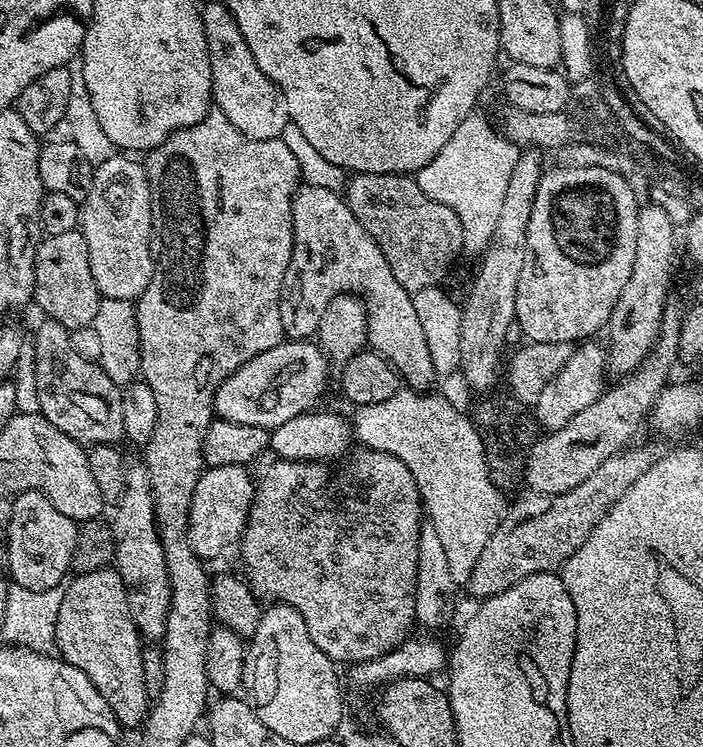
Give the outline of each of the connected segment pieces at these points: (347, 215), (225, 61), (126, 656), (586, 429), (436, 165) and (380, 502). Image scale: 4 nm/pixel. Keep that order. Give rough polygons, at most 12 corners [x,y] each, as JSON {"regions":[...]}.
{"regions":[[[340,192],[292,195],[285,337],[334,298],[366,306],[367,347],[409,389],[438,375],[413,293]],[[223,2],[203,5],[215,107],[283,137],[286,98]],[[115,567],[76,574],[55,651],[119,727],[150,711],[145,649]],[[681,309],[635,371],[541,435],[523,483],[566,494],[633,443],[680,355]],[[481,114],[415,173],[462,222],[464,252],[498,226],[518,149]],[[389,452],[277,459],[238,541],[340,666],[409,639],[422,527]]]}

